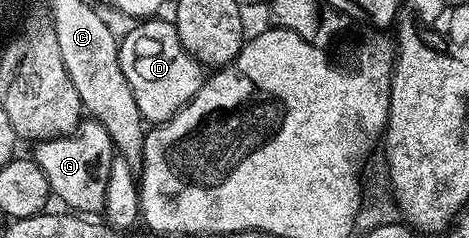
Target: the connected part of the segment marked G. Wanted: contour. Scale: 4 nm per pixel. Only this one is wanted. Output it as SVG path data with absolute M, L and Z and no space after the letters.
M82 119L81 125L67 136L44 139L31 152L39 170L47 174L50 193L62 200L66 209L77 214L101 214L105 211L108 172L115 155L115 145L108 130L97 120Z

